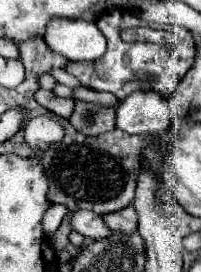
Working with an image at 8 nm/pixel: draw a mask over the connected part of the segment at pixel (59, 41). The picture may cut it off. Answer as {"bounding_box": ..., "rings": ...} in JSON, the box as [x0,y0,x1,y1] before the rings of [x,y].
{"bounding_box":[43,18,105,60],"rings":[[[51,18],[43,36],[45,44],[67,60],[95,60],[105,54],[105,36],[95,22]]]}

